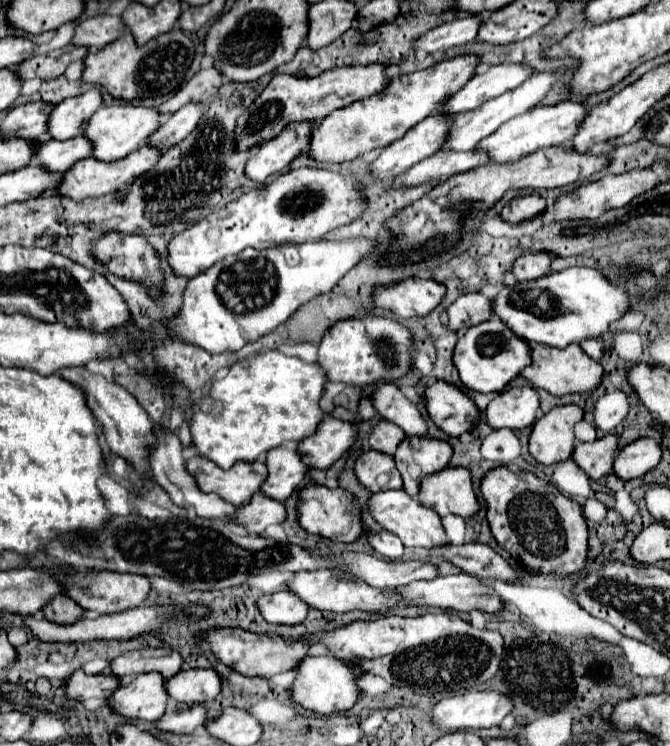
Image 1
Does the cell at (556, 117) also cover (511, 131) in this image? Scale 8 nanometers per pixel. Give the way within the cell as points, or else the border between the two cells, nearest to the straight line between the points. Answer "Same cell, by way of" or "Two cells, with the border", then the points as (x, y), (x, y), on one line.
Same cell, by way of (534, 124)

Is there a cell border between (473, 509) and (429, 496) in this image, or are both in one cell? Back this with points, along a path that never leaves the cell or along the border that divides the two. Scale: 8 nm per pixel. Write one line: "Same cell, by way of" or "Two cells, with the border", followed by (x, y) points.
Same cell, by way of (468, 503), (439, 486)

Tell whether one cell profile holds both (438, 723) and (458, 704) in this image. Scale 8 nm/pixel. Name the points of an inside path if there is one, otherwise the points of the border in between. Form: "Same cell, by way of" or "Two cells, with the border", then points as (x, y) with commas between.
Same cell, by way of (452, 719)

